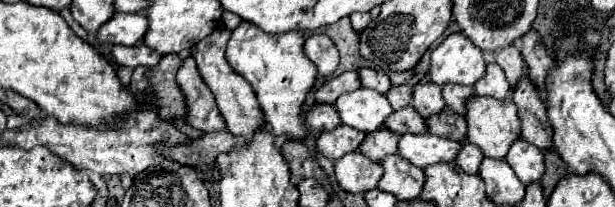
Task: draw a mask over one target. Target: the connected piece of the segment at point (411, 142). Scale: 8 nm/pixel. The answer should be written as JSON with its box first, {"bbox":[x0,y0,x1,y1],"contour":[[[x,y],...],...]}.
{"bbox":[399,133,463,169],"contour":[[[407,133],[399,137],[399,155],[421,169],[435,163],[453,163],[461,147],[463,145],[459,141],[437,137],[431,133],[425,135]]]}

